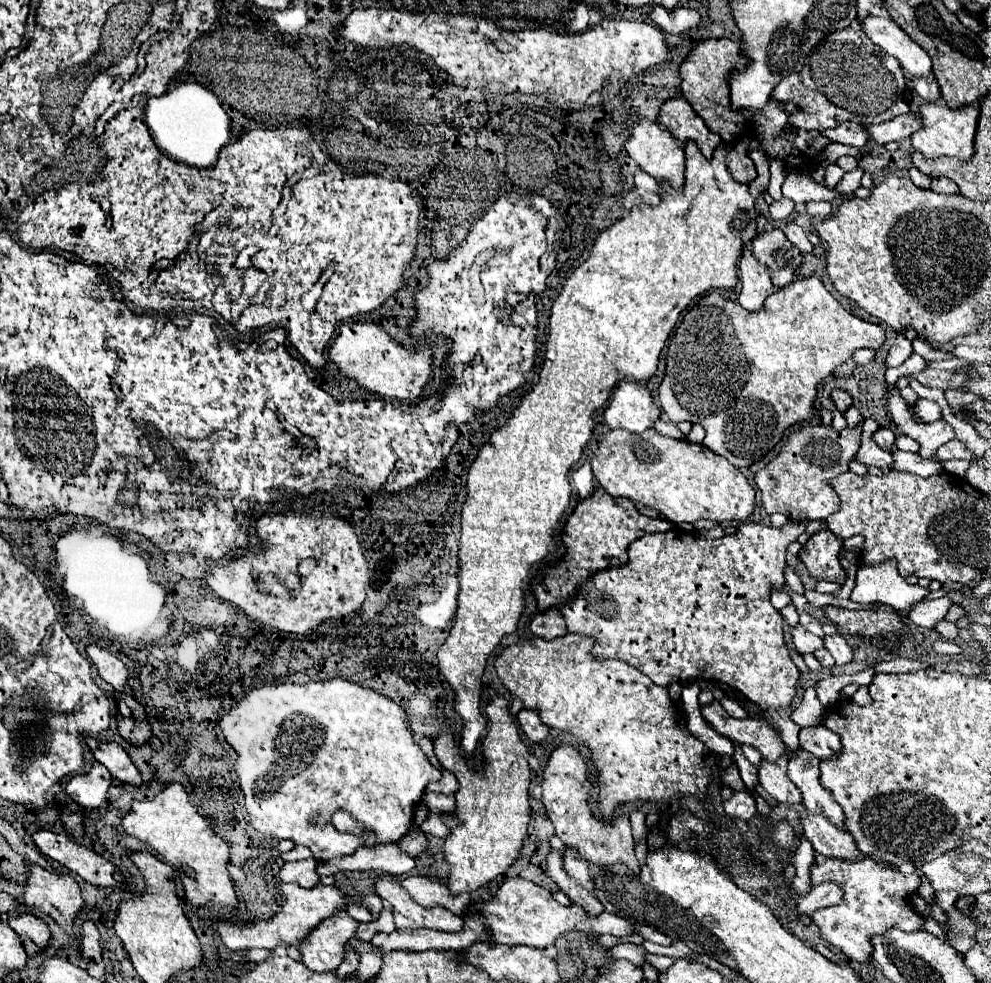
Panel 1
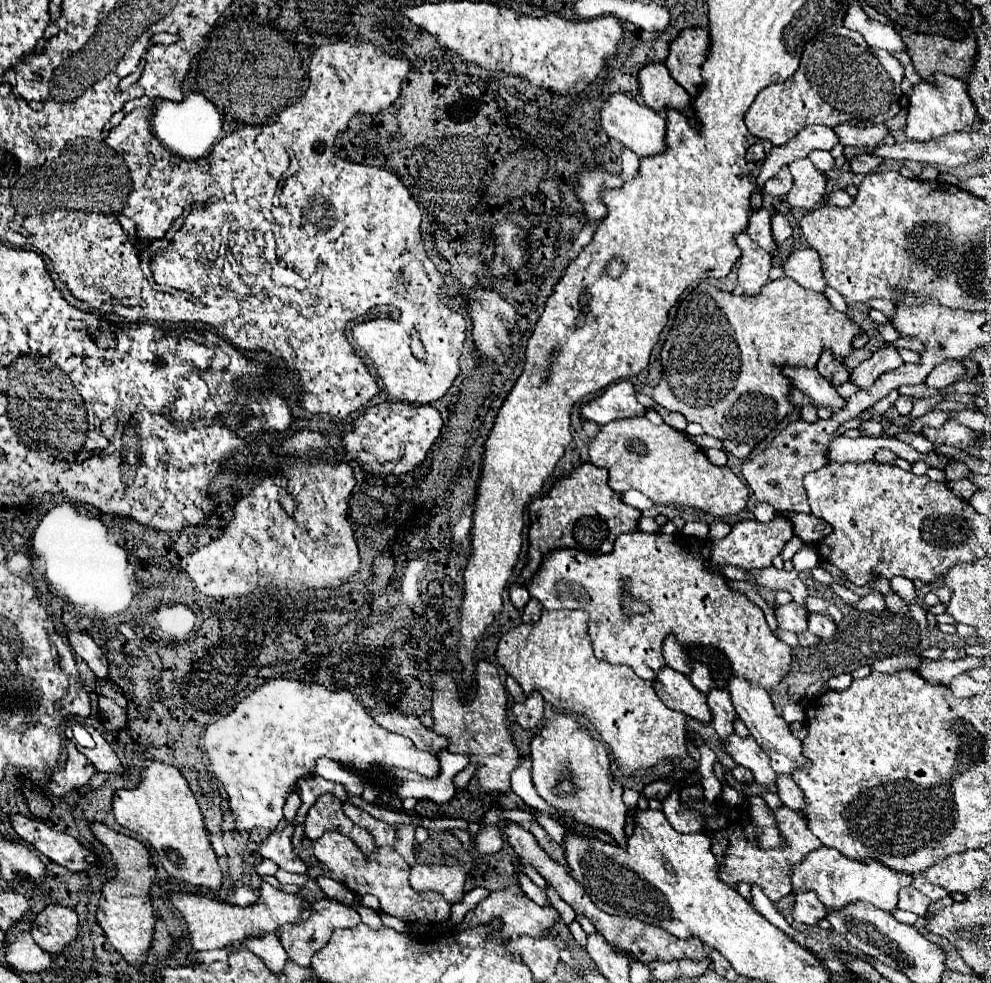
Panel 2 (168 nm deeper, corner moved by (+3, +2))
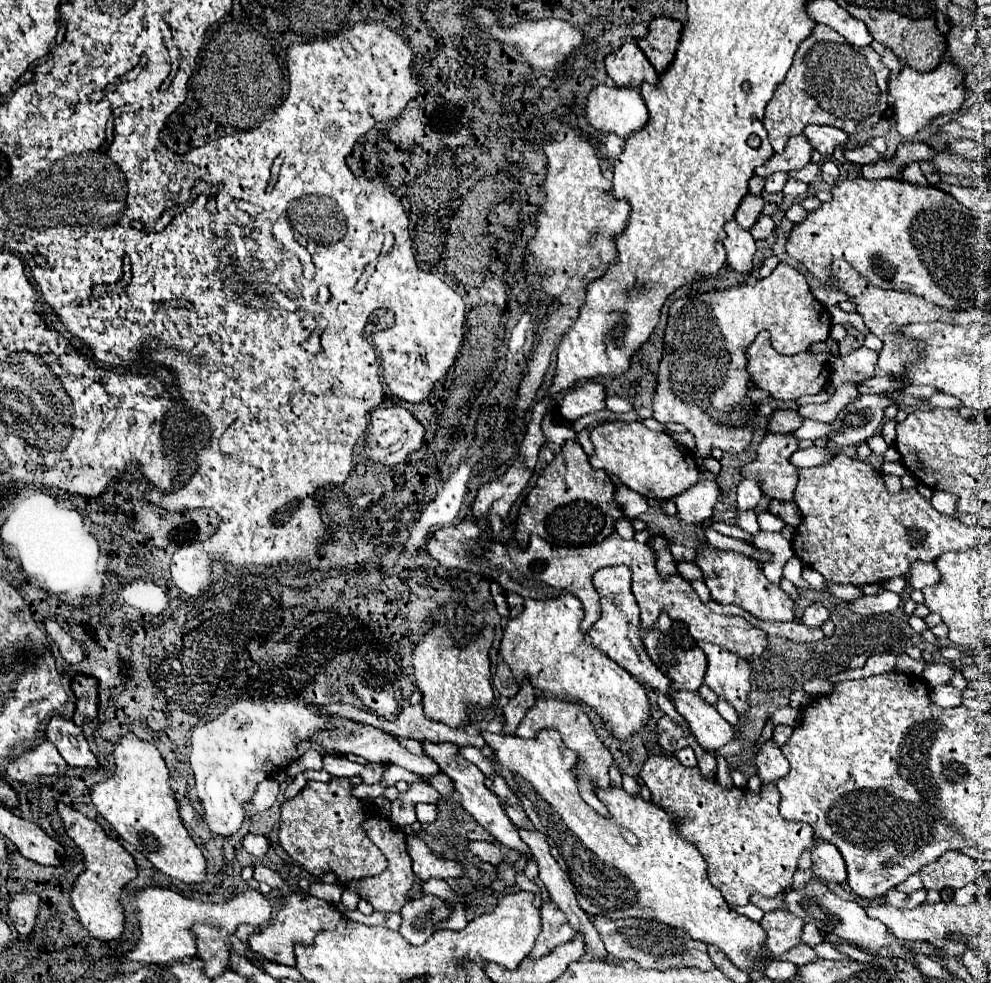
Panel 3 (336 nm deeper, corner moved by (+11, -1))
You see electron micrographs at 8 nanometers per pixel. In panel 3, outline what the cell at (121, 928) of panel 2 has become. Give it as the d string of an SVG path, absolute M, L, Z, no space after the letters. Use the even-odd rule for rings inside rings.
M58 803L58 813L64 821L66 833L74 839L74 843L82 849L86 857L86 869L72 887L72 905L78 913L78 919L94 939L104 943L118 939L124 931L124 919L126 919L124 909L120 907L120 895L122 895L122 889L138 875L136 861L118 841L104 835L102 827L96 821L88 819L80 811L64 803Z

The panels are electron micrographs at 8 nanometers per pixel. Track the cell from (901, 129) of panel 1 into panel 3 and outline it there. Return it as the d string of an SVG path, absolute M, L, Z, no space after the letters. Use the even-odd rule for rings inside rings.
M812 125L804 129L804 135L810 139L812 147L816 151L820 151L824 157L832 157L834 149L838 145L846 145L850 141L848 133L836 129L836 127L828 127L828 125Z

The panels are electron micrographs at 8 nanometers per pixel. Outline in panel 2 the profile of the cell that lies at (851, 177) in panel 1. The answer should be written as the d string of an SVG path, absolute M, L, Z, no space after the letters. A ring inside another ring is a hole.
M788 166L780 169L780 174L772 176L766 184L764 184L764 192L768 192L770 196L774 198L780 198L780 196L786 196L790 192L790 188L793 186L793 177L788 170Z

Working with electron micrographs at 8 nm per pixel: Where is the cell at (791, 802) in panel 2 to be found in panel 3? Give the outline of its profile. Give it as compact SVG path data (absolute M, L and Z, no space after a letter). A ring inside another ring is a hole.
M774 741L766 743L756 757L756 767L758 767L758 777L762 779L764 785L768 783L778 783L788 773L788 761L782 755L782 751L774 745Z

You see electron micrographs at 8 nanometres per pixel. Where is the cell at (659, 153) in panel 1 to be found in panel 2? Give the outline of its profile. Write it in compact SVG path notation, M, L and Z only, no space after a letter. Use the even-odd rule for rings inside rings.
M610 94L602 106L602 128L606 130L606 134L614 140L618 140L620 144L624 144L626 148L630 148L632 152L636 152L640 158L648 156L648 154L660 154L666 144L664 144L664 136L666 136L666 118L648 108L642 102L636 102L632 98L628 98L626 94Z

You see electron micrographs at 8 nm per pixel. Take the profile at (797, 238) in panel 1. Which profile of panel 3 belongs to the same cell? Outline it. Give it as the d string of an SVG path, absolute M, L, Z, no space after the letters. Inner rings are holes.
M760 215L756 225L750 229L750 233L752 233L752 237L756 241L758 239L768 239L772 235L772 231L774 231L774 221L770 217L766 217L766 215Z

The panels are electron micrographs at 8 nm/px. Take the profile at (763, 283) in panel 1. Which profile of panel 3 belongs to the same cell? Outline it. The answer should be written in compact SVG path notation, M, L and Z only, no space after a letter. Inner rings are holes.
M730 221L724 225L726 231L726 239L724 239L724 247L728 253L728 263L736 273L748 275L754 267L752 259L756 253L756 243L750 235L750 231L742 229L736 221Z

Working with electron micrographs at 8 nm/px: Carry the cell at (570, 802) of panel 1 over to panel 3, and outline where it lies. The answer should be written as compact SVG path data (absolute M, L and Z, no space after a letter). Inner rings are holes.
M538 697L536 705L526 713L526 717L520 721L516 735L524 737L524 739L532 739L540 733L540 729L556 729L562 737L562 741L566 743L566 747L574 749L578 755L578 765L574 769L576 773L576 781L578 781L578 789L582 799L602 817L608 817L608 809L604 807L604 803L600 803L600 799L596 797L596 789L608 789L610 785L610 775L608 769L612 765L612 753L602 745L602 741L596 737L594 727L588 719L588 715L584 713L580 703L566 703L554 697Z

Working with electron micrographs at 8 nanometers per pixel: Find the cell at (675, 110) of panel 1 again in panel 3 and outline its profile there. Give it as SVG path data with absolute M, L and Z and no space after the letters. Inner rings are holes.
M624 43L618 53L604 59L608 75L616 81L618 87L642 87L642 83L656 85L658 73L646 59L644 51L636 43Z

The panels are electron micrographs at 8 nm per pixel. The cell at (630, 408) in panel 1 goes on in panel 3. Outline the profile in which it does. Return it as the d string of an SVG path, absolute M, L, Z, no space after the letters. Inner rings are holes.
M594 381L582 383L564 395L564 399L560 403L560 413L570 421L580 419L588 413L606 409L606 397L608 395L606 395L604 385L594 383Z

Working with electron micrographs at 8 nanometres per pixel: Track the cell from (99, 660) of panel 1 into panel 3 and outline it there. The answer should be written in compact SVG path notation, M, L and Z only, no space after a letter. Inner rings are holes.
M46 619L46 621L44 621L44 627L46 627L48 635L54 639L54 643L58 645L62 657L64 657L68 663L80 663L80 661L84 659L84 649L82 649L66 631L62 631L62 627L60 627L56 621Z

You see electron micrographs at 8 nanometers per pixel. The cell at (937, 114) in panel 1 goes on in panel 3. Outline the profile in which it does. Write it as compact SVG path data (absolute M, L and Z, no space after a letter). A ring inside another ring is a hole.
M950 61L940 63L930 73L918 73L912 67L902 67L902 71L896 75L896 81L890 81L888 93L894 97L894 111L896 111L896 123L898 133L906 139L914 137L918 131L922 131L932 119L940 115L954 115L964 105L964 85L962 85L962 71L952 65Z

